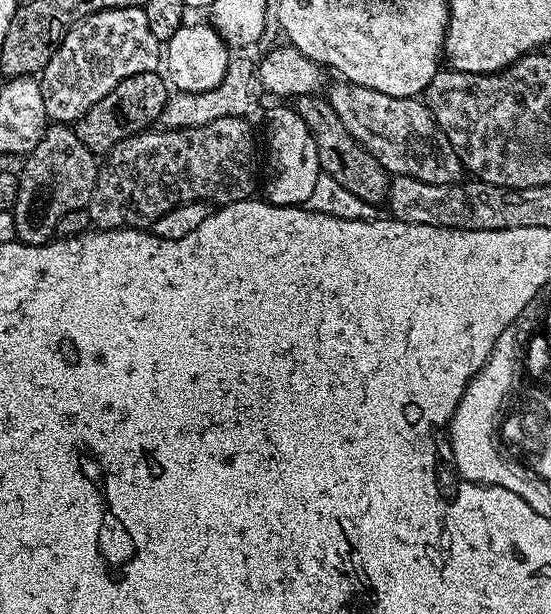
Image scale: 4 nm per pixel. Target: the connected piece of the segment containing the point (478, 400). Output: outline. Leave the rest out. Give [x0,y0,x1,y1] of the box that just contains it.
[448,328,516,484]

